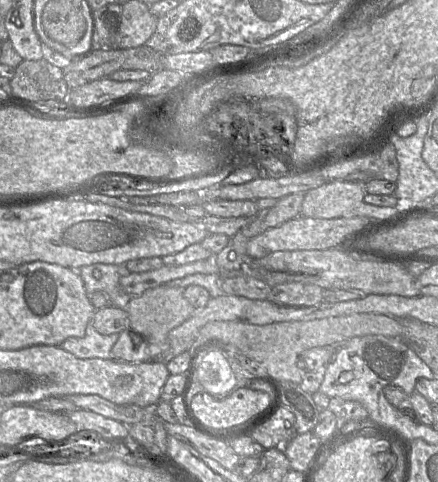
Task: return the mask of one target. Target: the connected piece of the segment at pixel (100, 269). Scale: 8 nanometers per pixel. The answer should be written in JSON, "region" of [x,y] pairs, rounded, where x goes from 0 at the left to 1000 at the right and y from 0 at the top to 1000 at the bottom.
{"region":[[[221,546],[180,558],[203,622],[210,608],[237,604],[249,612],[256,635],[283,641],[288,647],[301,614],[276,600],[274,577],[295,568],[288,550]]]}

